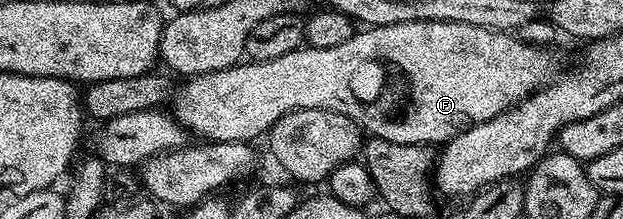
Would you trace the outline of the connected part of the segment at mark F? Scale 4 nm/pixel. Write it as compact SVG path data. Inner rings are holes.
M405 22L404 24L388 24L387 26L371 26L362 28L355 32L350 39L344 40L332 48L318 48L310 45L303 45L301 48L288 52L284 56L276 56L272 60L256 62L253 60L243 61L237 66L227 70L217 70L211 74L196 74L185 79L186 82L173 95L172 113L181 126L185 126L191 135L199 134L199 139L207 142L249 142L253 143L254 138L265 135L288 112L297 110L331 110L340 112L348 116L361 126L367 135L383 138L396 144L416 144L424 146L427 144L445 144L450 139L460 136L468 128L476 124L484 124L484 120L492 120L492 116L500 116L505 110L510 110L513 106L523 102L529 94L534 94L537 90L547 86L554 81L560 73L558 58L553 54L553 49L545 46L533 46L522 41L517 33L504 30L489 30L488 28L476 28L473 24L456 24L455 22Z

